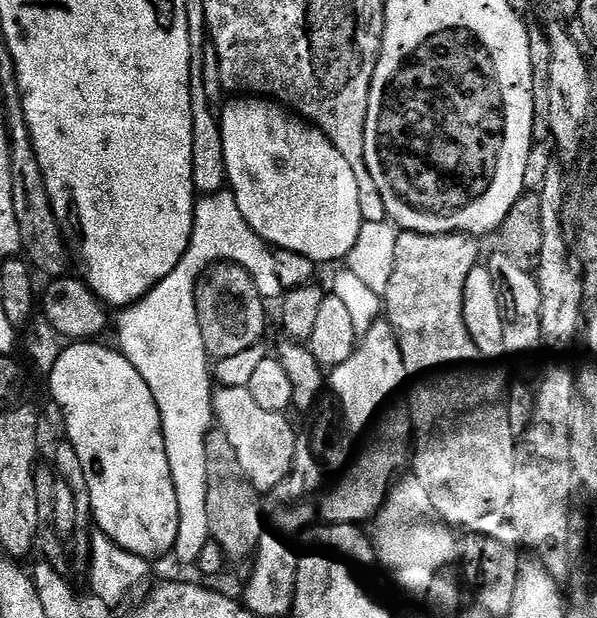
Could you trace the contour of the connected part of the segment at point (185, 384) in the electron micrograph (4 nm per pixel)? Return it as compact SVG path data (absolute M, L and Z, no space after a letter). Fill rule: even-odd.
M231 189L219 190L217 194L206 194L196 199L194 212L194 228L190 236L190 244L186 248L186 256L178 260L178 268L166 276L146 296L142 296L131 306L119 311L120 319L115 319L114 330L120 333L119 349L138 368L138 376L146 380L150 392L154 396L154 404L158 404L158 412L162 416L162 436L166 440L166 460L170 460L170 476L174 480L174 492L178 492L178 536L174 547L174 558L180 562L194 564L202 554L202 548L210 541L210 520L206 517L206 440L209 430L214 426L212 412L212 395L214 378L210 373L210 357L203 346L202 333L198 324L198 311L195 308L195 292L198 281L206 270L216 263L232 263L240 265L250 274L257 285L258 292L265 300L279 299L285 293L282 280L278 280L278 271L274 265L274 250L264 239L246 224L246 216L238 208L238 200Z

